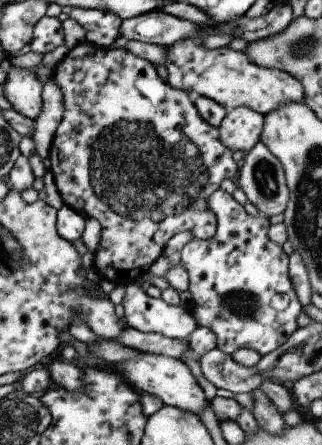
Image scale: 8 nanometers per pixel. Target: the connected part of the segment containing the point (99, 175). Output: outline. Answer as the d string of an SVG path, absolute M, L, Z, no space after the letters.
M88 41L81 42L72 49L64 51L65 56L52 71L62 90L65 102L62 121L54 134L54 139L48 152L51 163L50 171L53 173L55 184L63 199L63 203L80 212L86 218L93 217L100 222L101 238L99 247L94 253L95 260L92 265L100 279L107 279L115 283L115 285L140 281L154 261L163 255L166 243L176 233L192 231L193 237L201 240L210 239L216 233L216 216L207 208L208 198L212 193L220 189L220 183L224 179L236 180L240 164L234 162L232 158L234 157L233 151L220 141L219 128L210 125L202 119L192 102L193 96L188 94L186 90L173 88L168 81L160 78L155 65L152 65L148 60L135 56L127 48L113 48L111 45L101 48Z

